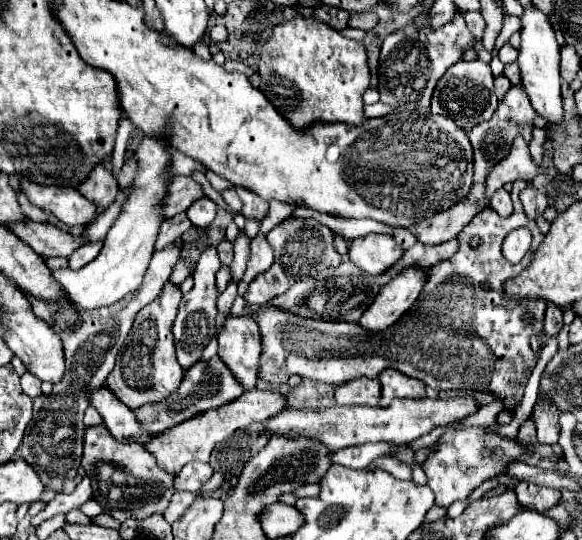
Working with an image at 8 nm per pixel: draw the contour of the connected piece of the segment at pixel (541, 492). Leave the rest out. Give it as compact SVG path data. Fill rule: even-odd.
M520 482L520 484L514 488L514 492L516 492L516 496L518 496L518 502L520 502L524 508L530 508L530 510L534 510L534 512L550 510L552 506L558 506L560 500L562 500L560 490L536 486L536 484L530 484L530 482Z

